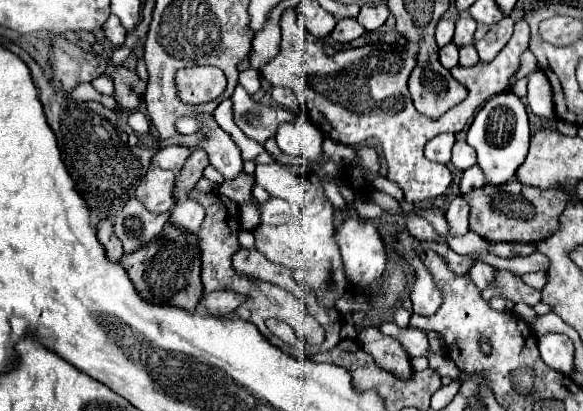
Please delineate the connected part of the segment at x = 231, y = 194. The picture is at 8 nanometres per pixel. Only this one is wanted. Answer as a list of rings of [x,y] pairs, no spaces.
[[[243,173],[233,183],[225,181],[219,191],[223,195],[227,195],[229,199],[233,199],[237,205],[241,205],[241,203],[247,203],[251,199],[251,187],[253,187],[253,183],[255,183],[255,177]]]

